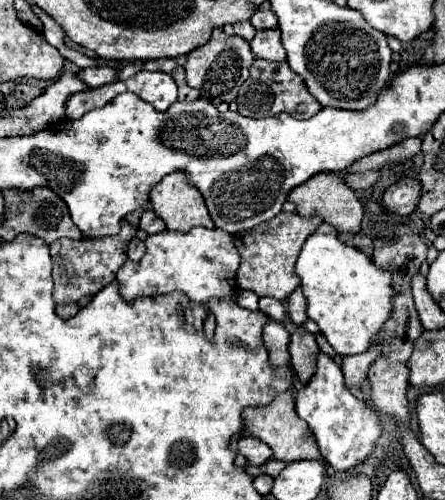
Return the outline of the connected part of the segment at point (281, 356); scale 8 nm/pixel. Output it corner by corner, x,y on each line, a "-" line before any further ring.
267,319
265,327
263,327
263,341
269,351
269,359
271,359
273,367
289,365
289,351
287,351
289,333
281,323

